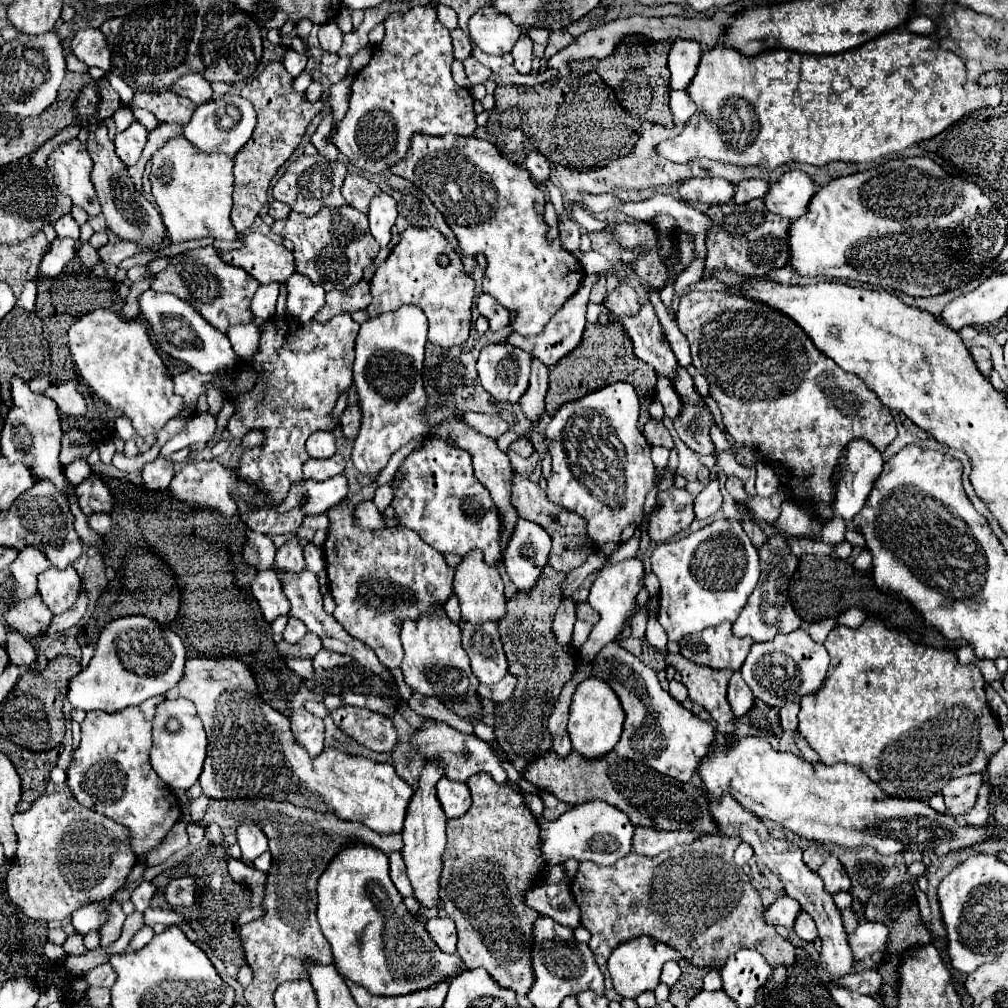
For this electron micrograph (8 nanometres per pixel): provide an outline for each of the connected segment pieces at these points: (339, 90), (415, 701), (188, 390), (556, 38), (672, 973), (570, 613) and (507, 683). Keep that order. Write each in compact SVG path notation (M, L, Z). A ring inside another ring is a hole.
M346 75L340 83L332 85L328 91L328 105L334 109L334 123L338 123L348 109L350 85L352 85L352 75Z
M412 689L412 695L410 695L410 699L408 699L408 707L410 707L414 713L422 715L422 717L440 719L440 721L446 721L446 723L454 725L454 727L460 729L460 731L474 733L474 731L472 731L472 723L460 719L456 713L452 713L450 709L446 709L438 699L432 697L432 701L430 701L430 699L422 697L422 695L420 695L418 691L414 691L414 689Z
M188 369L188 371L174 377L174 391L184 397L184 407L186 409L196 409L198 395L204 393L204 383L206 381L216 383L220 387L220 383L212 375L202 375L194 369Z
M554 31L550 35L550 43L546 47L546 59L550 59L554 53L558 53L564 47L568 47L570 43L574 43L574 37L568 31Z
M668 961L664 967L662 967L662 975L660 975L660 981L666 983L668 987L672 987L680 977L680 967L676 961Z
M564 599L562 605L558 607L556 619L554 619L554 637L558 641L558 645L566 647L572 639L572 625L574 625L574 601L572 599Z
M508 673L508 675L502 679L502 683L494 685L494 689L492 689L492 687L486 687L486 685L480 685L480 687L478 687L478 693L480 693L484 699L492 699L492 701L496 701L496 703L502 703L502 701L508 701L508 699L512 697L512 691L514 691L516 683L518 683L518 679Z

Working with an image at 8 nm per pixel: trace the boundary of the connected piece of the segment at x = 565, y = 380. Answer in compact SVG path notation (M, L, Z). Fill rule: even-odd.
M586 323L586 331L582 337L582 343L566 357L562 357L554 367L550 367L550 385L546 393L546 413L554 415L564 403L576 401L592 391L602 389L608 383L616 381L626 381L632 383L638 397L640 397L640 419L638 419L638 429L642 431L644 423L648 421L650 413L648 407L654 401L654 383L656 383L656 371L648 365L642 363L632 351L632 343L628 335L624 333L622 325L618 323Z

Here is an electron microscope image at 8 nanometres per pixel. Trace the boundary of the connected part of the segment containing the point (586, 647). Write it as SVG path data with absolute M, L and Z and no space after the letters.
M628 559L628 561L620 561L614 563L610 567L604 567L600 571L600 575L596 577L596 581L590 587L590 595L588 595L588 603L600 613L600 621L594 625L588 641L578 649L578 653L582 655L584 661L594 659L594 655L610 641L616 641L620 637L620 633L626 629L626 621L638 613L638 605L636 605L636 595L642 589L642 575L644 575L644 565L638 559Z

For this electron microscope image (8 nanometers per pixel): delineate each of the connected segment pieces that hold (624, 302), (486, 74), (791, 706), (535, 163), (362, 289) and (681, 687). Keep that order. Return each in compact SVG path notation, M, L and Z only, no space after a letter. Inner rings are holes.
M620 283L606 299L604 299L604 305L618 317L624 317L624 315L638 315L638 297L636 297L636 291L626 285L626 283Z
M470 55L466 61L464 61L464 69L466 69L466 75L468 79L472 81L472 85L478 85L478 83L486 83L492 75L492 71L488 67L484 67L482 63L478 63L478 59L474 59L474 55Z
M788 703L788 705L784 705L780 709L780 721L782 721L784 731L796 731L796 727L798 727L798 711L800 711L798 703Z
M530 151L530 153L528 153L524 167L530 171L530 175L532 175L532 179L534 179L536 183L544 183L544 181L550 179L550 163L548 163L546 157L542 157L542 155L536 153L536 151Z
M364 279L354 283L354 287L348 287L344 291L338 291L338 289L328 291L326 293L326 305L314 315L314 321L326 323L334 315L354 313L358 309L366 309L370 305L370 301L372 301L370 289L368 289L368 283Z
M670 679L670 695L672 695L676 701L684 703L684 701L688 699L688 691L686 691L686 685L684 685L682 681Z

